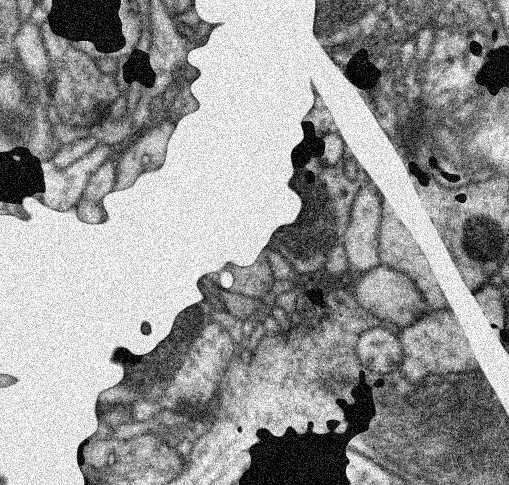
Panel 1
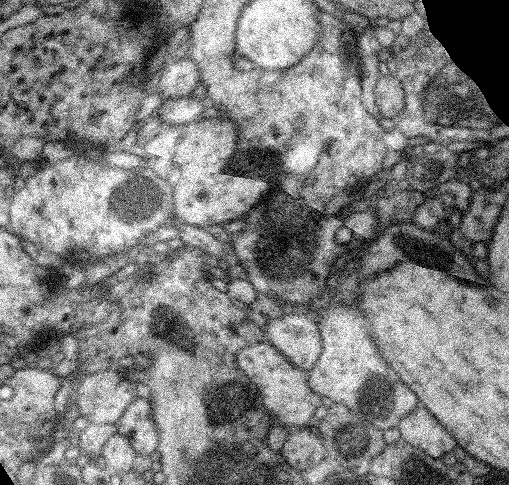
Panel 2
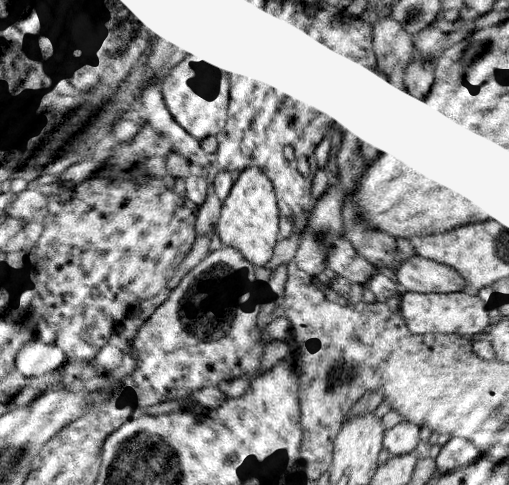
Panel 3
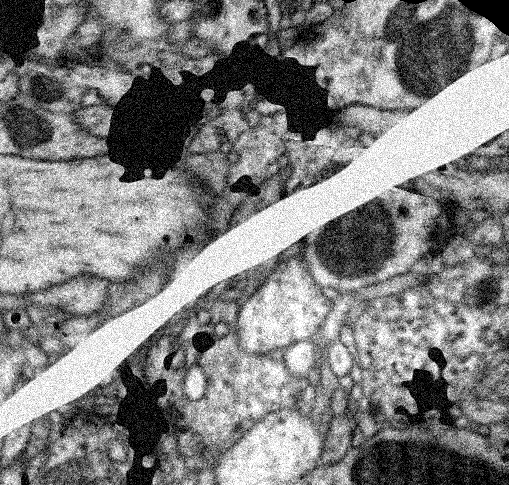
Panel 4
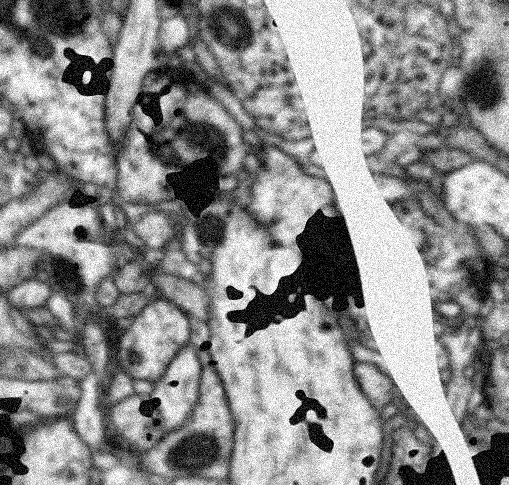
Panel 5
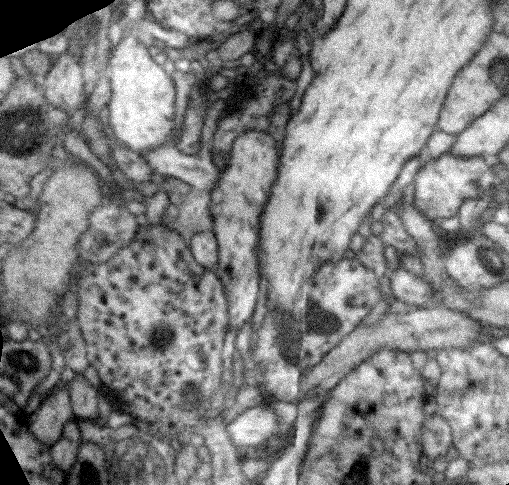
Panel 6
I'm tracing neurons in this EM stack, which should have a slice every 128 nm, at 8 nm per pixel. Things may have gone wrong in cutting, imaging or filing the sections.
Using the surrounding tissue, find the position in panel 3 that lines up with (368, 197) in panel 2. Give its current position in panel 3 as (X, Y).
(398, 70)

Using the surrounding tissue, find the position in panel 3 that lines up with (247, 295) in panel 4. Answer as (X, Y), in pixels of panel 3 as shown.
(278, 202)

